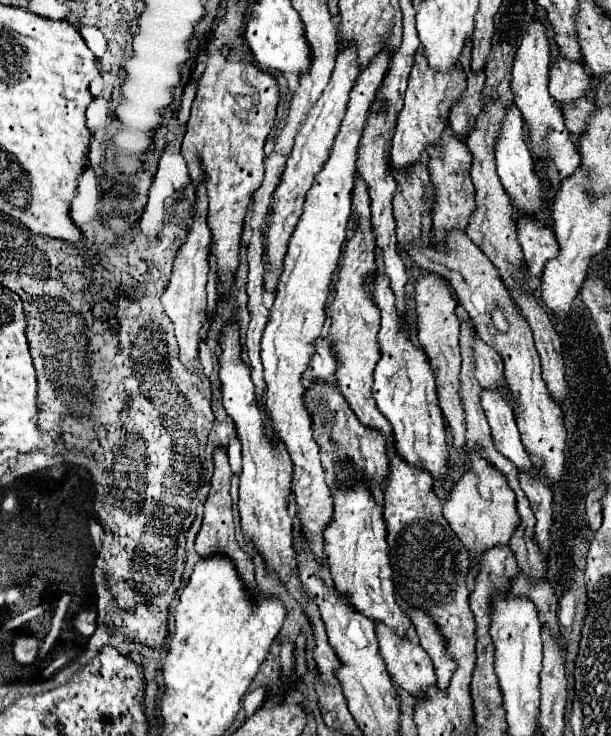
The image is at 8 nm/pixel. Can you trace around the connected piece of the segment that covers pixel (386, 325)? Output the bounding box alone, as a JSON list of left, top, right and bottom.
[370,252,450,480]

